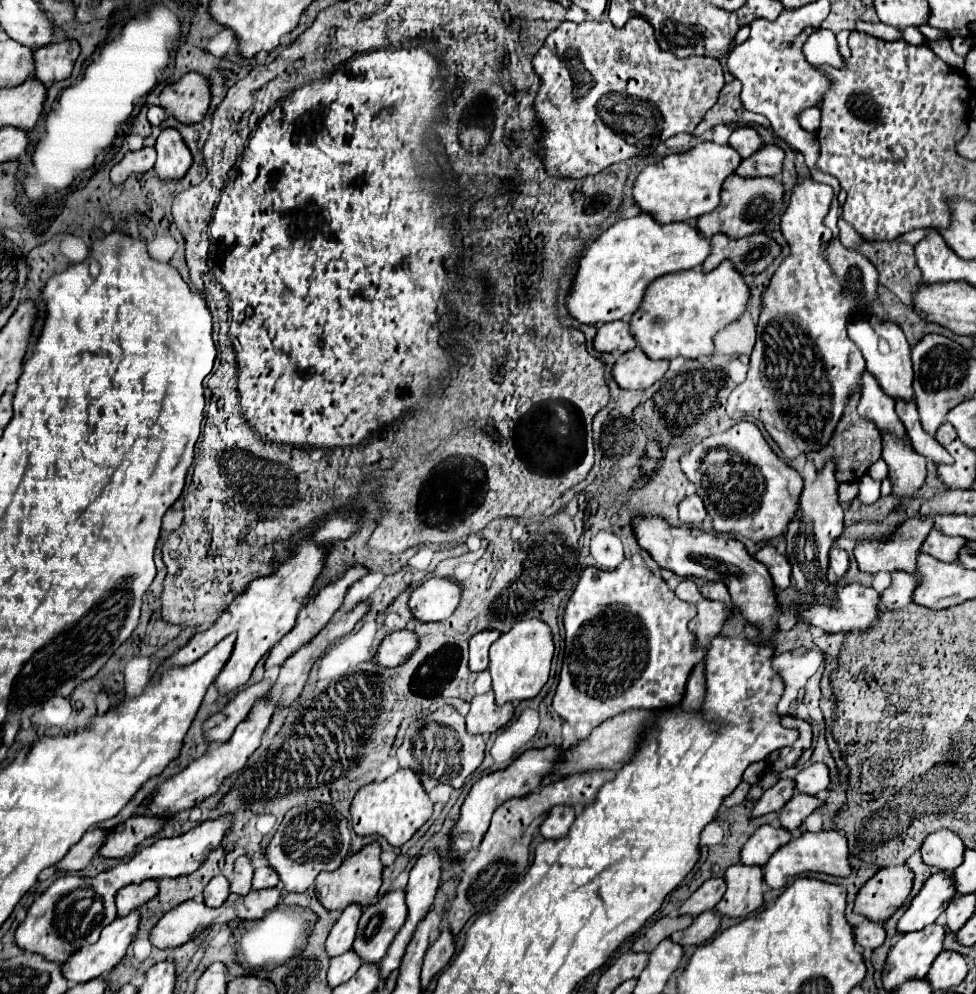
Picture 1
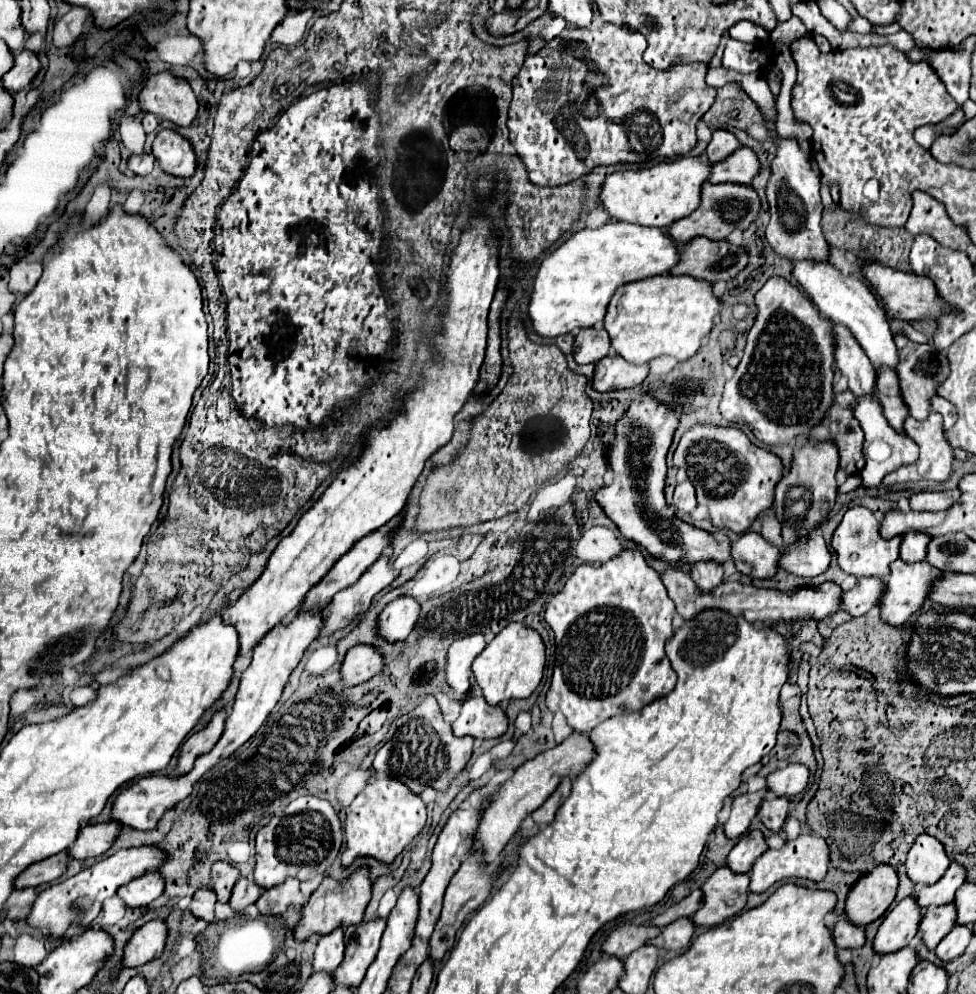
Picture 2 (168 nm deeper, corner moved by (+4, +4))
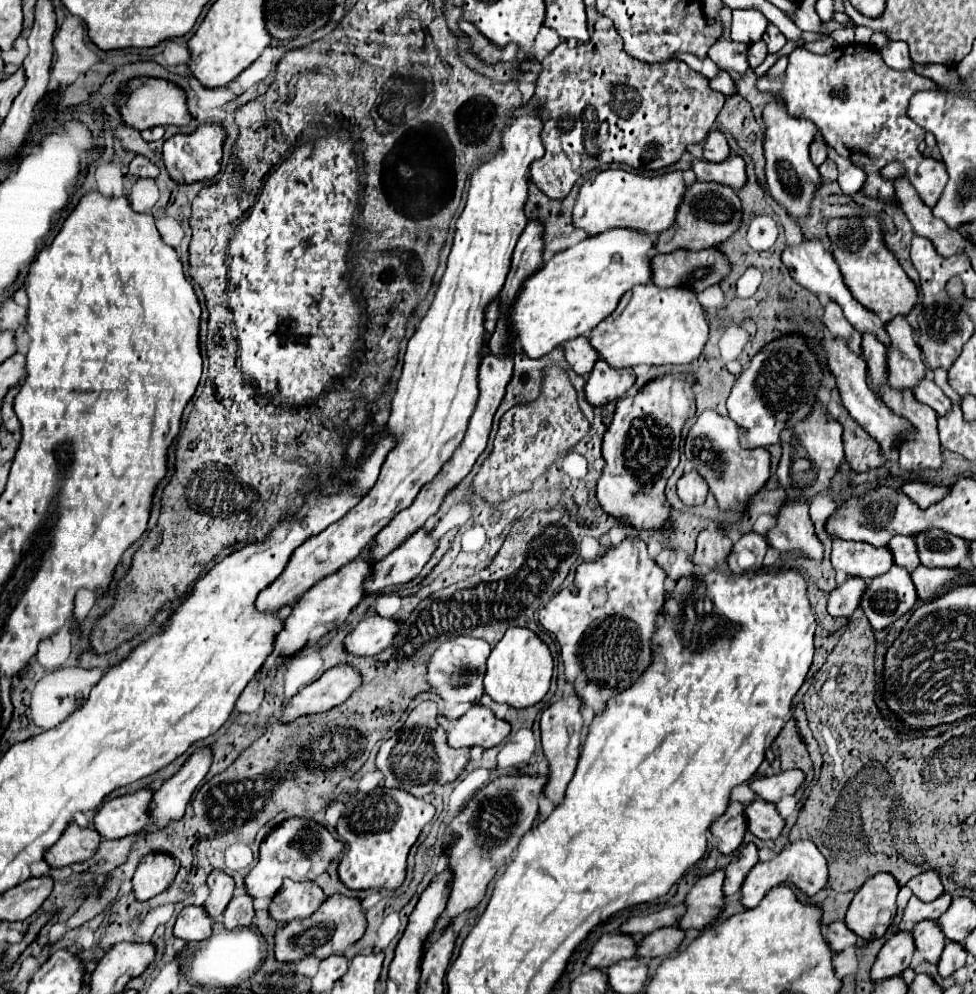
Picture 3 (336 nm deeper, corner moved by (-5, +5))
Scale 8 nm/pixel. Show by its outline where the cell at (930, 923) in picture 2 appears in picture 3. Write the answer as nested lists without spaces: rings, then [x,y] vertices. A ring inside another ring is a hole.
[[[931,919],[925,923],[917,923],[913,927],[913,939],[915,939],[917,949],[923,951],[923,957],[929,963],[939,961],[943,947],[947,943],[947,939],[943,939],[943,931],[939,931],[939,923],[937,921],[931,923]]]

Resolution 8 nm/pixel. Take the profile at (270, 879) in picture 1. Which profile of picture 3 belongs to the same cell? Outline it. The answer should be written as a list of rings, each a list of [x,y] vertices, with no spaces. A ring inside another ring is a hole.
[[[235,895],[227,909],[225,909],[225,921],[223,925],[227,929],[235,929],[235,927],[247,927],[251,925],[253,921],[253,915],[255,915],[255,909],[253,909],[253,899],[251,895]]]

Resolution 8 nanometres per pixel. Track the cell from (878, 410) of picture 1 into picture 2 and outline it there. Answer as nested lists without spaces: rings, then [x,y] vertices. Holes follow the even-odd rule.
[[[834,324],[834,360],[838,370],[848,378],[850,390],[854,396],[874,394],[874,366],[868,356],[862,352],[858,340],[854,340],[852,332],[842,326]]]

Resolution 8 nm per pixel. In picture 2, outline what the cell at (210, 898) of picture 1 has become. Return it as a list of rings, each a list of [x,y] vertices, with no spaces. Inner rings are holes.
[[[210,888],[198,890],[188,906],[188,910],[194,914],[194,918],[204,920],[204,922],[214,922],[214,892],[210,892]]]

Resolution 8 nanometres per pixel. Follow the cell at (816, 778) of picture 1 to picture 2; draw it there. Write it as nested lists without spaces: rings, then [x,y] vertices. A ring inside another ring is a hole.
[[[788,764],[786,768],[768,774],[766,788],[770,792],[774,792],[776,796],[790,798],[790,796],[800,794],[806,788],[808,776],[810,776],[810,772],[804,764]]]

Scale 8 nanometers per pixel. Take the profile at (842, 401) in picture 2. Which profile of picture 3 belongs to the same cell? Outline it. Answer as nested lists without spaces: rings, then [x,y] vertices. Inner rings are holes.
[[[833,389],[833,393],[831,393],[831,401],[827,403],[827,409],[829,409],[829,415],[835,421],[839,421],[845,429],[845,433],[843,433],[845,459],[855,473],[865,473],[869,469],[881,467],[887,461],[885,457],[881,457],[877,441],[863,427],[859,427],[859,423],[855,423],[851,419],[851,415],[847,413],[847,409],[841,403],[837,389]]]

